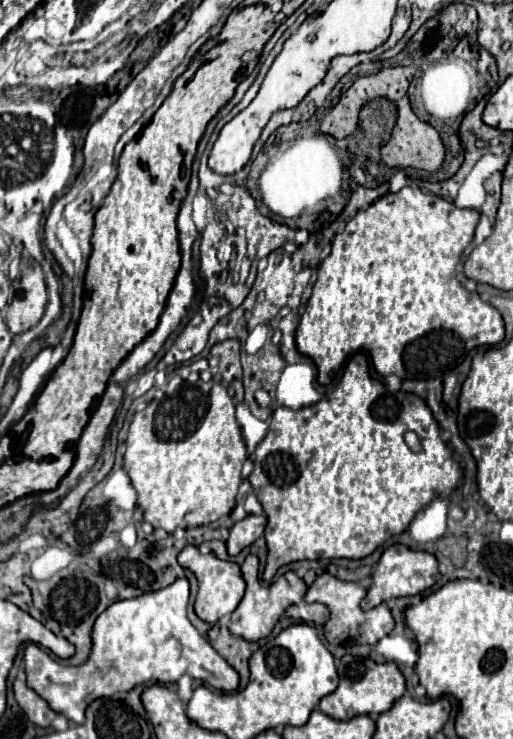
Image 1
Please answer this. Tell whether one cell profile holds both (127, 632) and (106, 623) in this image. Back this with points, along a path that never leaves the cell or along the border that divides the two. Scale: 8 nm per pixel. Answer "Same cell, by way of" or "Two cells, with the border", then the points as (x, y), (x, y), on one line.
Same cell, by way of (114, 627)

